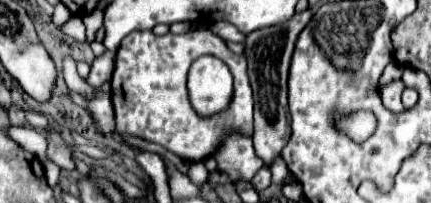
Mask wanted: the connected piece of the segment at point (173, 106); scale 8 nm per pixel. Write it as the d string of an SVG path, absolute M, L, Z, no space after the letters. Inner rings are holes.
M193 29L185 35L167 33L157 37L152 30L134 31L121 42L117 63L111 79L111 97L115 107L115 121L121 133L131 133L147 141L159 143L185 161L203 161L219 147L223 137L231 131L253 133L253 95L247 79L245 57L227 49L225 41L209 29ZM201 55L215 55L231 67L235 77L235 95L231 107L215 117L201 119L187 97L187 71Z

